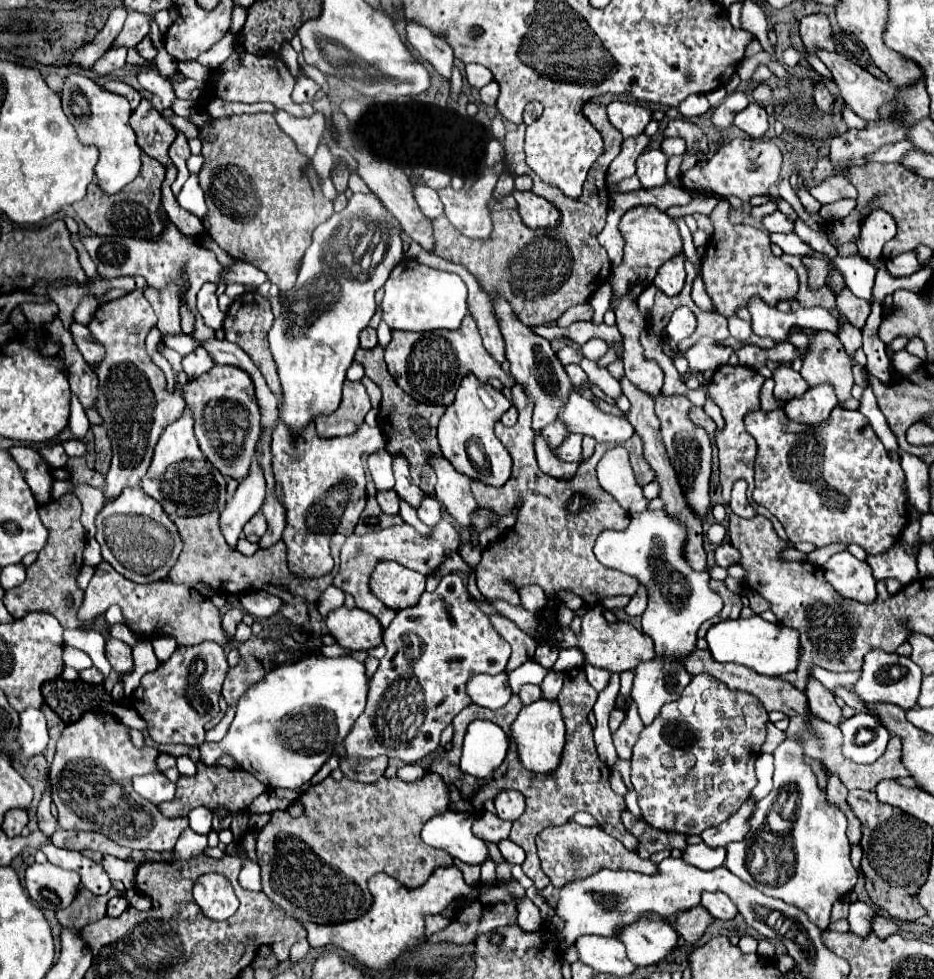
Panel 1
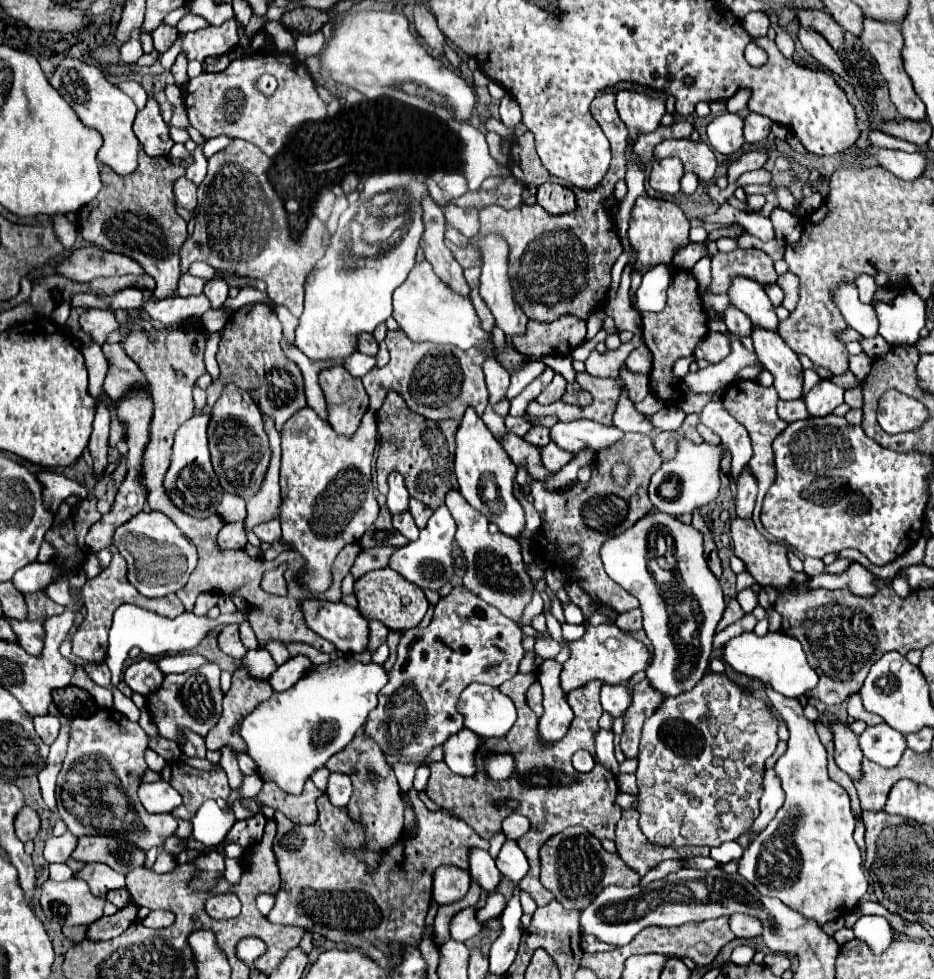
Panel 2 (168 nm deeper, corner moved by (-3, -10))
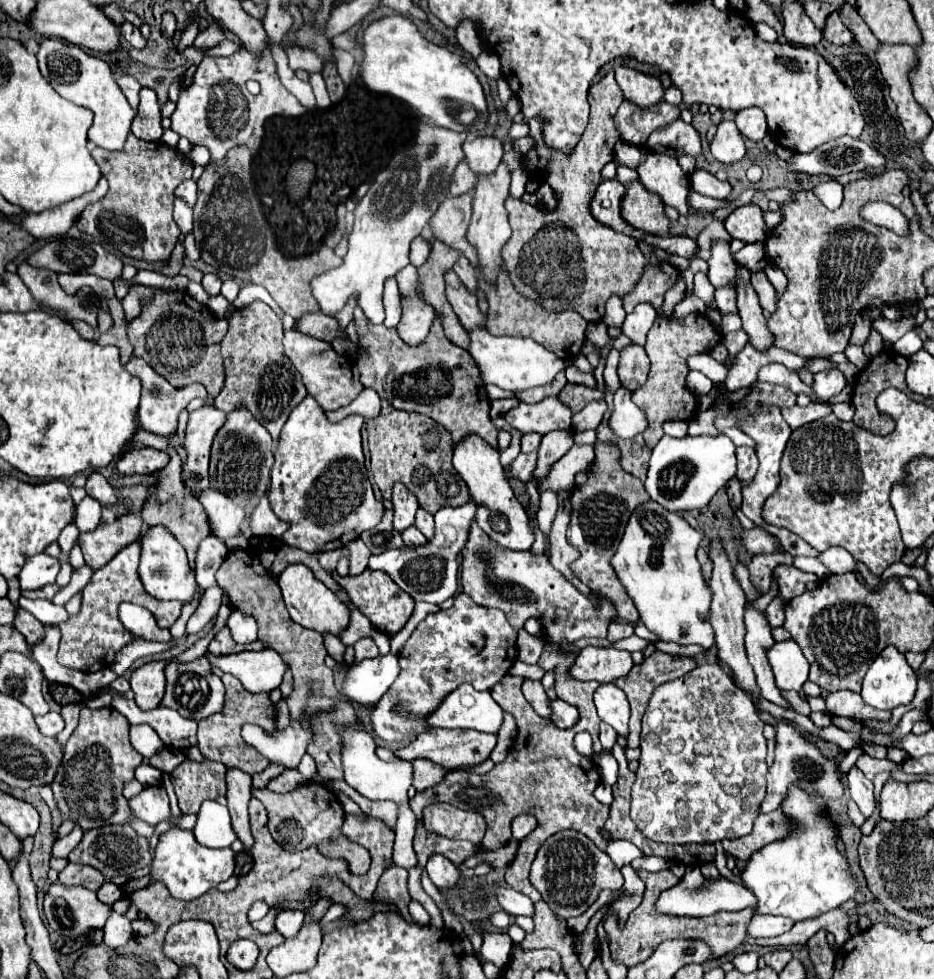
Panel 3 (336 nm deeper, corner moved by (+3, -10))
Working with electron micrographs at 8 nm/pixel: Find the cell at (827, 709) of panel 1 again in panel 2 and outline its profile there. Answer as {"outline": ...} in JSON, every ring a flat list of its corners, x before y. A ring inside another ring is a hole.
{"outline":[[838,719,830,721,830,729,834,733,834,759,838,763,838,767,848,773,848,777,852,781,860,781,862,779,862,751,858,745,858,735,854,735,846,723,840,723]]}

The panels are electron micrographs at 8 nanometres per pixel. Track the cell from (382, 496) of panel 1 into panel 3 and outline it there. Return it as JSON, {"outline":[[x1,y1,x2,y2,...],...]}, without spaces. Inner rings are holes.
{"outline":[[410,525,410,527,406,527,406,529,402,531,402,539,404,539,404,543,406,543,408,547,418,547,418,545,426,543,426,537,424,537,414,525]]}

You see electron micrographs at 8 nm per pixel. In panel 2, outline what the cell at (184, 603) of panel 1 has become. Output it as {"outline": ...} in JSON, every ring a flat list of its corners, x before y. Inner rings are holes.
{"outline":[[114,551,112,555,112,561,110,565,96,577,88,579,84,589,82,589,82,597,84,597,84,603,86,603,86,615,84,615,84,621,82,625,78,627,78,631,74,633,72,637,72,653,88,663,102,663,106,659,106,649,108,649,108,629,110,629,110,621,114,609,120,607,122,603,134,603,138,607,146,607,150,611,156,611,164,617,178,617,184,607,180,603,180,599,176,595,166,595,166,597,160,597,160,599,150,599,150,597,144,597,140,595,126,579,126,563,122,559,122,555,118,551]]}

